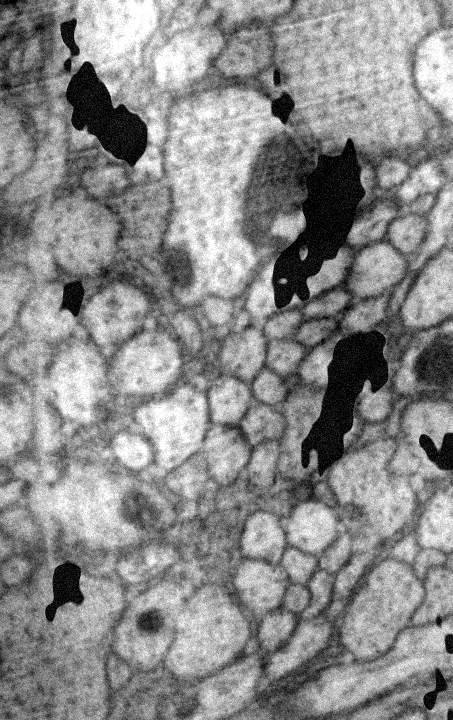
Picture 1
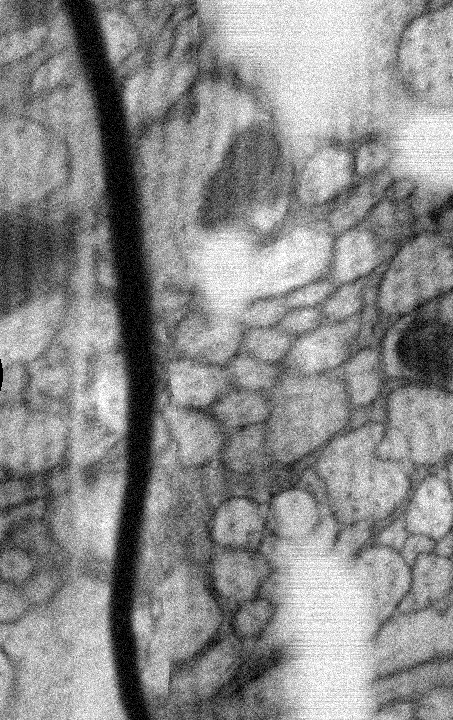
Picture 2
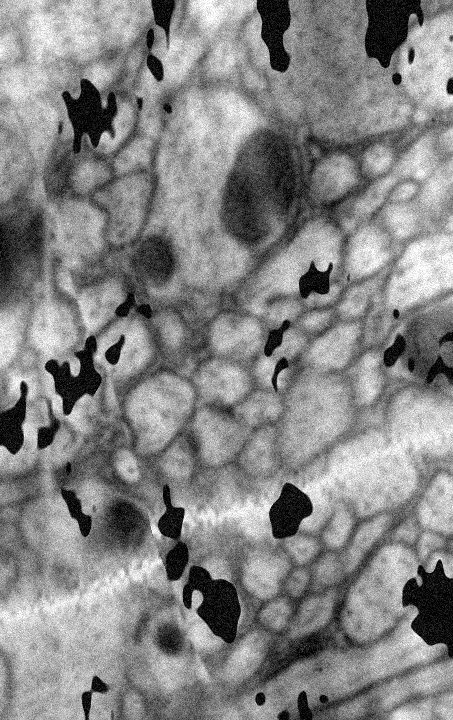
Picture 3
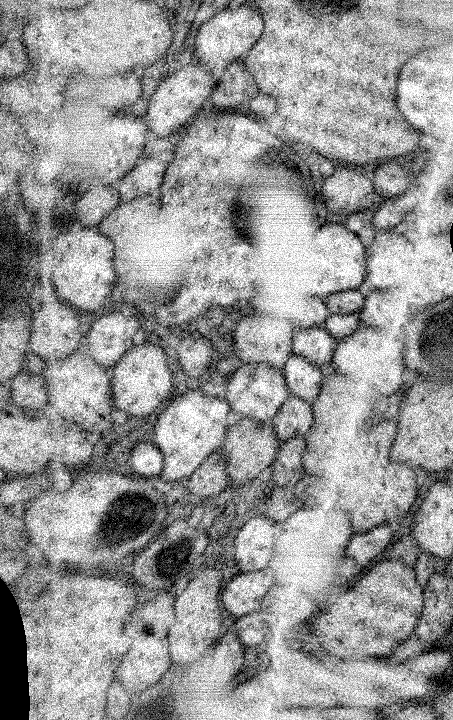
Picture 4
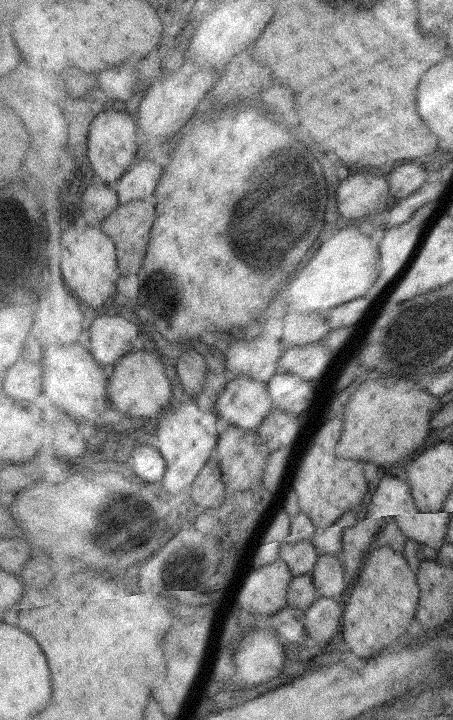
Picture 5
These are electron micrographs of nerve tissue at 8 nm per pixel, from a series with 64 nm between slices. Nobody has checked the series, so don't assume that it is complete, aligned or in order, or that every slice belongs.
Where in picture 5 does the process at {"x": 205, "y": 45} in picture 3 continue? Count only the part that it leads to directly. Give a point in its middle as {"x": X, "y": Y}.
{"x": 172, "y": 104}

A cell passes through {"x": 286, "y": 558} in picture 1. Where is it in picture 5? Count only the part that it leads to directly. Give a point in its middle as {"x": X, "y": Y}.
{"x": 302, "y": 559}

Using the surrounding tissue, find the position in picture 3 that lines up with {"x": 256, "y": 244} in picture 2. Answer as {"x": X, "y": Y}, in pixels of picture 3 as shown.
{"x": 272, "y": 245}

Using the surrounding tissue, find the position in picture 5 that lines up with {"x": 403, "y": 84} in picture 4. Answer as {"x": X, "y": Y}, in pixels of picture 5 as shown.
{"x": 426, "y": 90}

